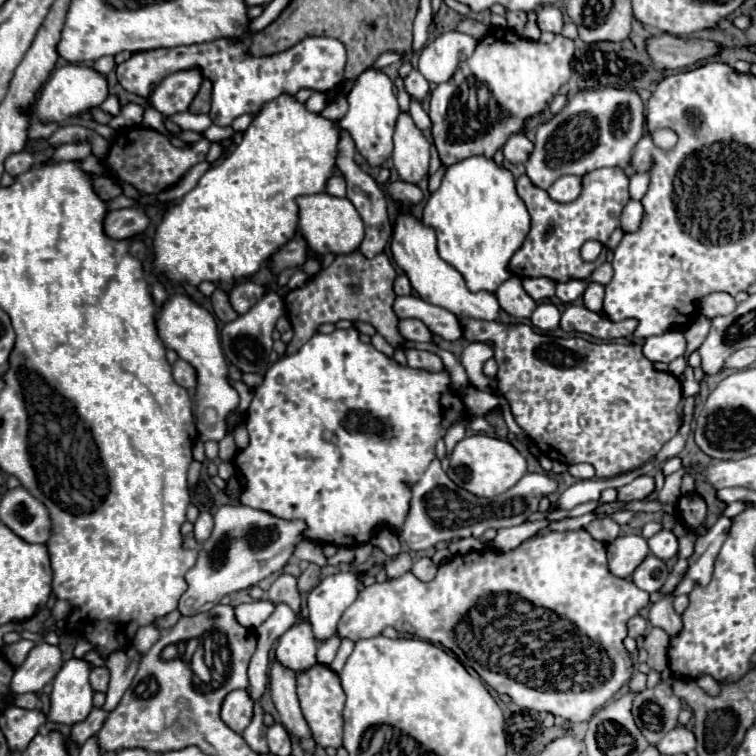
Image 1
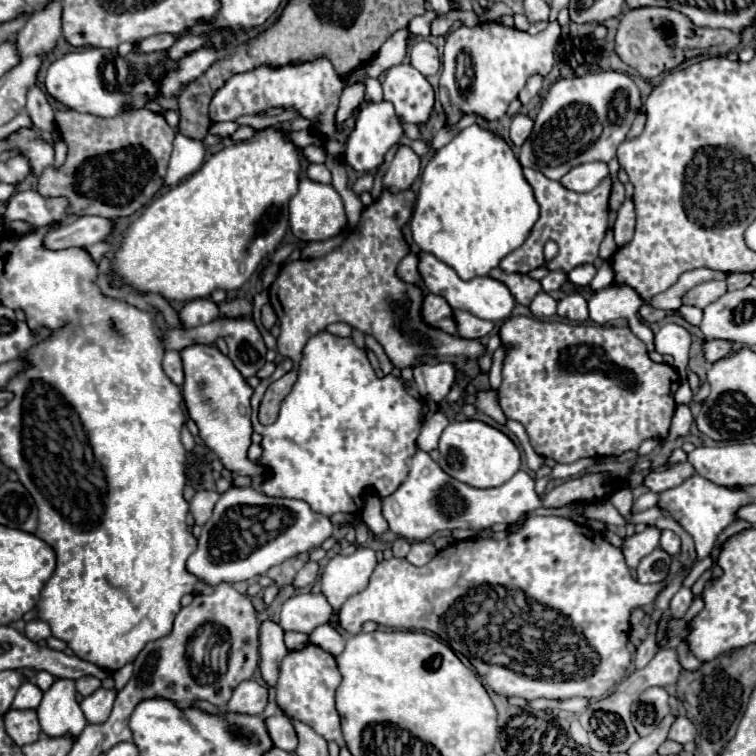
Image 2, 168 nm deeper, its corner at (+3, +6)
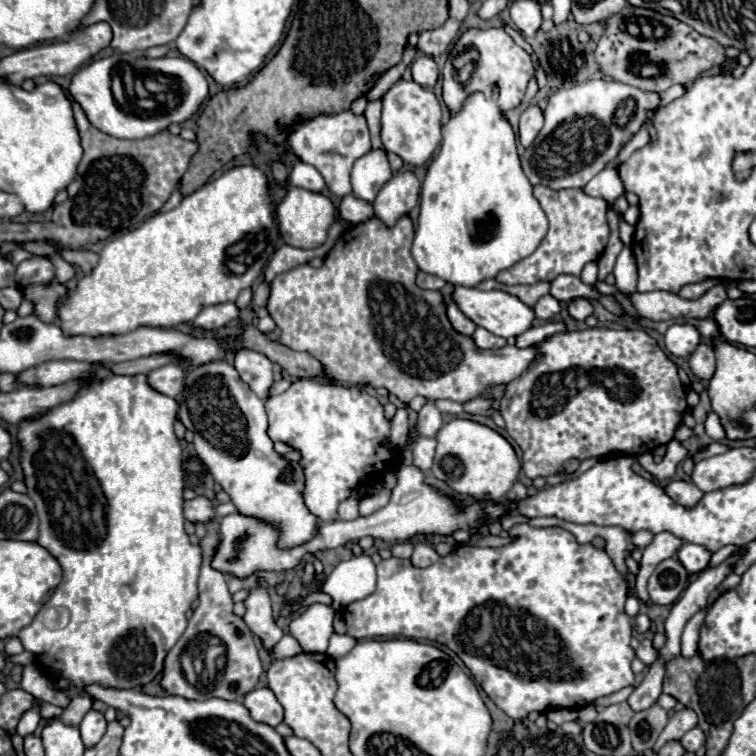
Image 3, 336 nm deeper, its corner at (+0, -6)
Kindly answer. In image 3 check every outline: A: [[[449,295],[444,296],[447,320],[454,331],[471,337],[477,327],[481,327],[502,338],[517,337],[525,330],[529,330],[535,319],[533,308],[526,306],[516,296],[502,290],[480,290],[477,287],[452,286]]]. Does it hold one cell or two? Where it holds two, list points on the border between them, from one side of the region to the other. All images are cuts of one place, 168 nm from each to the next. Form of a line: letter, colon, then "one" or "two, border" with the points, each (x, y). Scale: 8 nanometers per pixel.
A: two, border (449, 294), (455, 305), (476, 327)

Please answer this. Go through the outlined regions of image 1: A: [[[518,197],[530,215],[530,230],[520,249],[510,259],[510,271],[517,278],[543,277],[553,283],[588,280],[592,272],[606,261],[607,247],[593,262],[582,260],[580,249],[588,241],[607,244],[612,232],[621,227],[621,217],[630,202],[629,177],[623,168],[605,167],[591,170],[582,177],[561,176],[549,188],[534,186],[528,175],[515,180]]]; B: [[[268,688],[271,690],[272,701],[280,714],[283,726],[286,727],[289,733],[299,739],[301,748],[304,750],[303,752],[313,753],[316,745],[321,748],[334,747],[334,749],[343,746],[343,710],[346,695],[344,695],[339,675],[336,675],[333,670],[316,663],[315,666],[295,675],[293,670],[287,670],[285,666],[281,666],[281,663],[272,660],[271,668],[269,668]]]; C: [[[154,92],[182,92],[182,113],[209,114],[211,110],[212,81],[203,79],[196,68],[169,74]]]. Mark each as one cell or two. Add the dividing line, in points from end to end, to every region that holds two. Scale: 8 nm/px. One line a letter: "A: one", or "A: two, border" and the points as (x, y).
A: two, border (581, 177), (580, 193), (571, 201), (564, 203), (553, 201), (546, 193), (547, 189)
B: two, border (296, 675), (296, 695), (299, 708), (315, 745)
C: two, border (203, 79), (188, 107), (189, 110)

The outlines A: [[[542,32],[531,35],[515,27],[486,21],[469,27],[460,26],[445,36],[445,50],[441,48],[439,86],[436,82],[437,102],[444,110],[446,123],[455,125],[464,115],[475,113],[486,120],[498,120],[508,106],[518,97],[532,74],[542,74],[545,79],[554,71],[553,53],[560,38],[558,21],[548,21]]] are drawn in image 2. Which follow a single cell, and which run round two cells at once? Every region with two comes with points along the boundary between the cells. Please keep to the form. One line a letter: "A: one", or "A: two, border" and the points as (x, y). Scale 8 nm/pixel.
A: one

